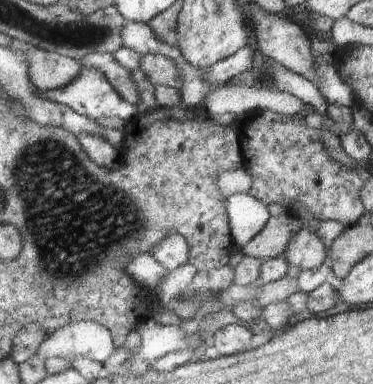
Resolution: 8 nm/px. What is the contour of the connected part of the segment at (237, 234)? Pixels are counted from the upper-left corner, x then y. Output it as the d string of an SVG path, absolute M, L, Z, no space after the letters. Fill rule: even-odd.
M236 193L227 202L232 235L238 251L264 230L272 214L264 201L252 193Z

